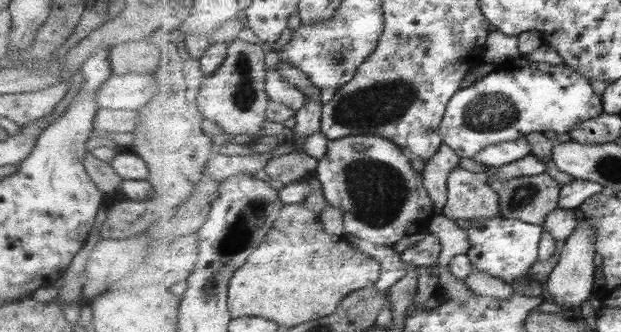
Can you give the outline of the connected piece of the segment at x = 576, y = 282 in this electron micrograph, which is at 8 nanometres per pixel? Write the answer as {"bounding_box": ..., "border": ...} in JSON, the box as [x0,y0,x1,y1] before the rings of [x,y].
{"bounding_box":[544,214,597,309],"border":[[[584,214],[584,219],[578,224],[578,228],[575,228],[575,234],[566,241],[558,264],[544,285],[549,301],[570,309],[572,306],[579,306],[583,300],[591,298],[594,294],[593,286],[595,286],[595,270],[597,270],[595,266],[596,244],[597,234]]]}

